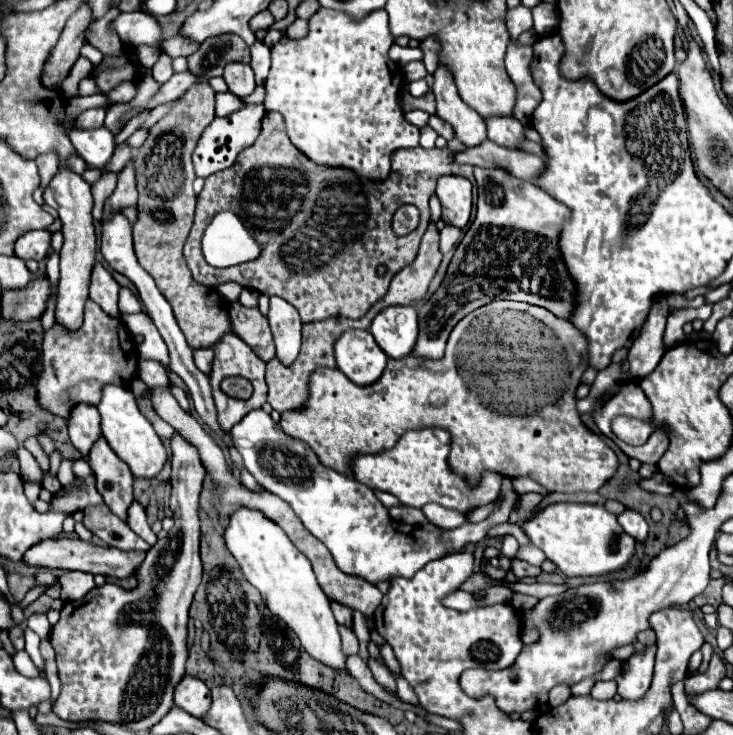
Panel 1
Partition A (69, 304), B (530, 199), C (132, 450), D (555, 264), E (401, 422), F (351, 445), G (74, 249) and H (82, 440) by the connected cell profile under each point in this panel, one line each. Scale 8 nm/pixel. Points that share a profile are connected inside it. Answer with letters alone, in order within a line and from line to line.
A G
B D
C
E F
H

